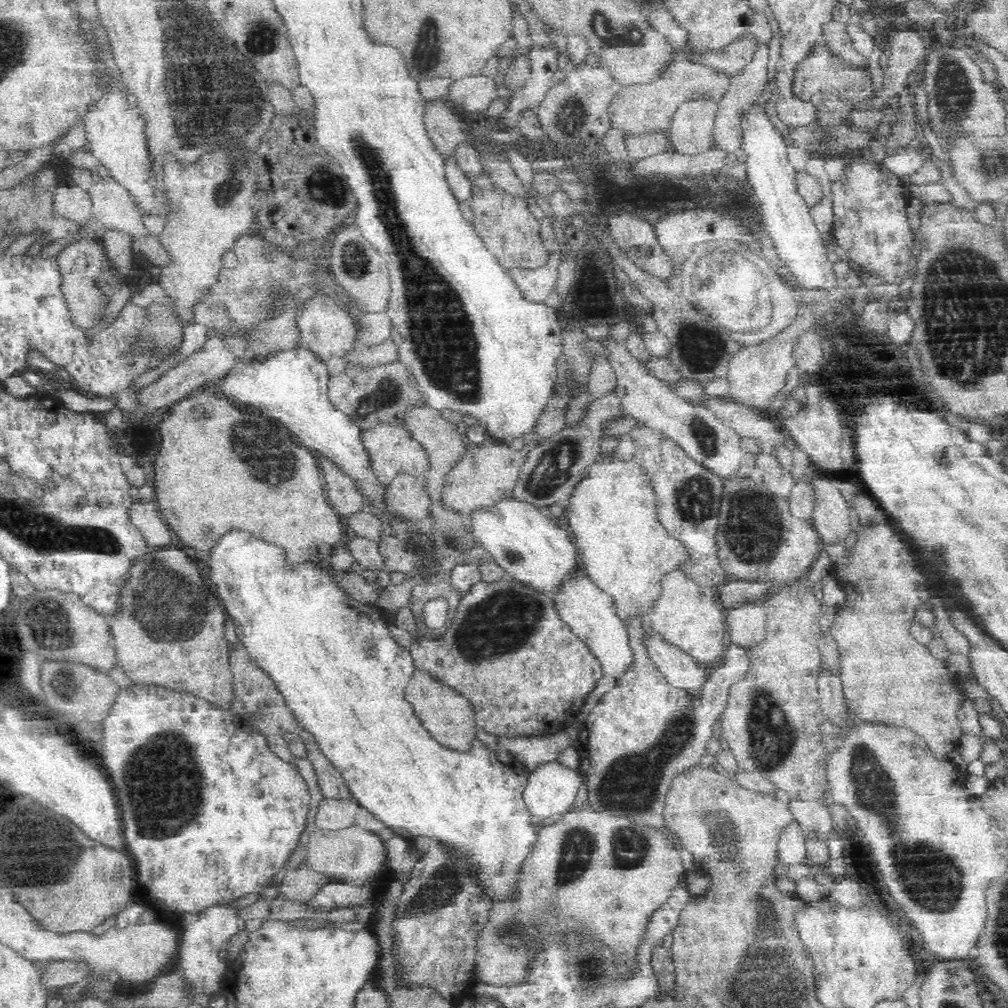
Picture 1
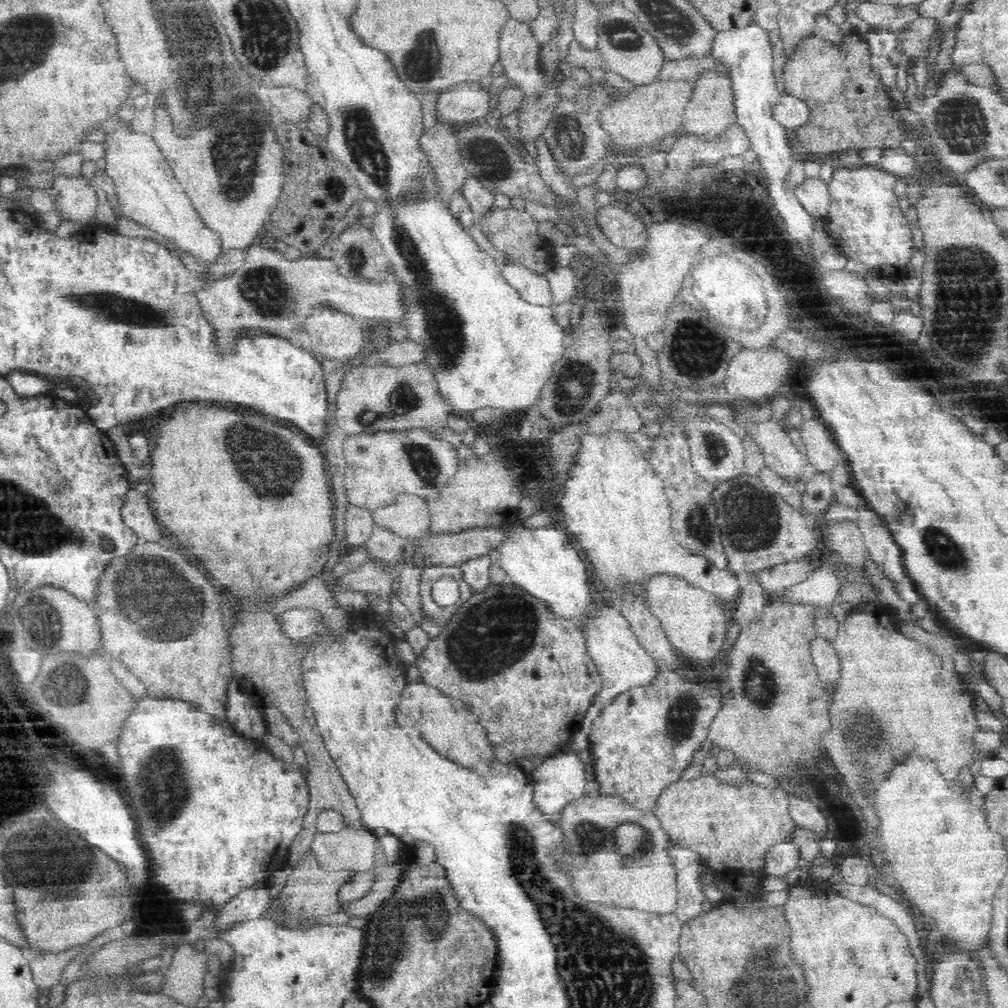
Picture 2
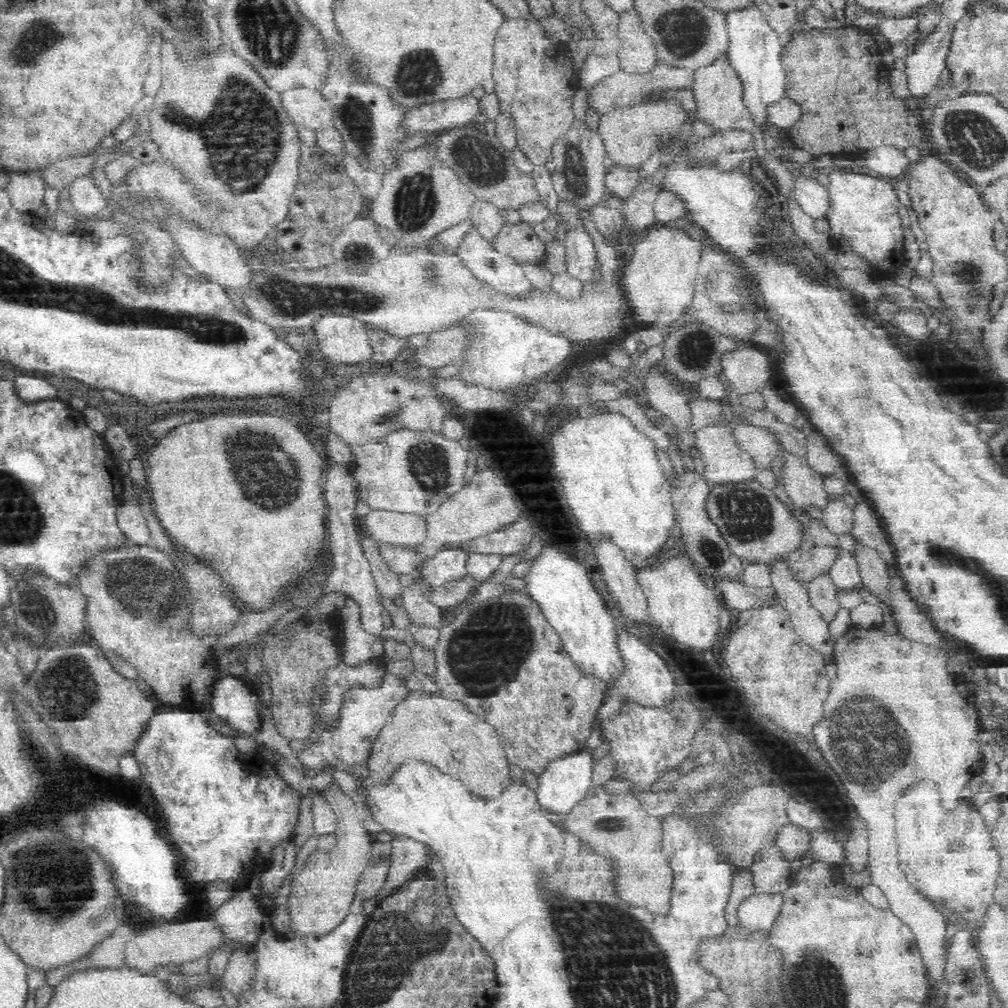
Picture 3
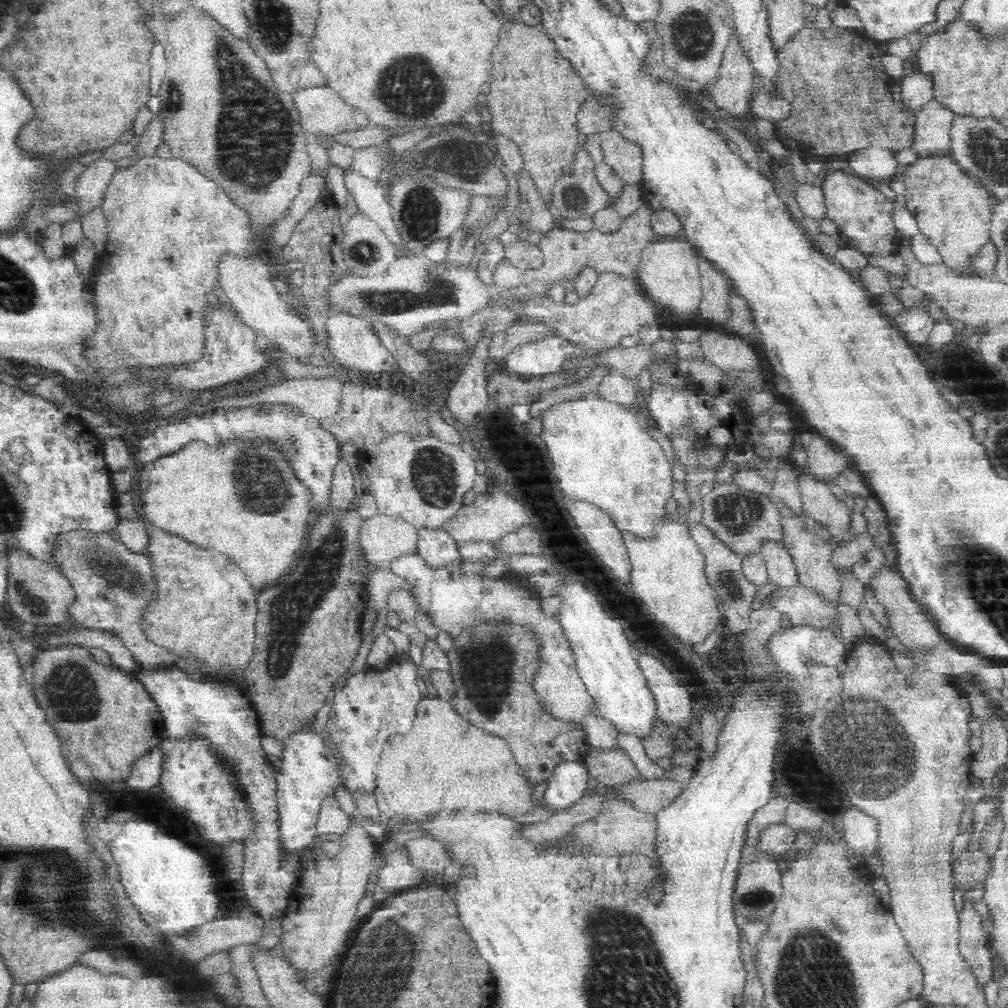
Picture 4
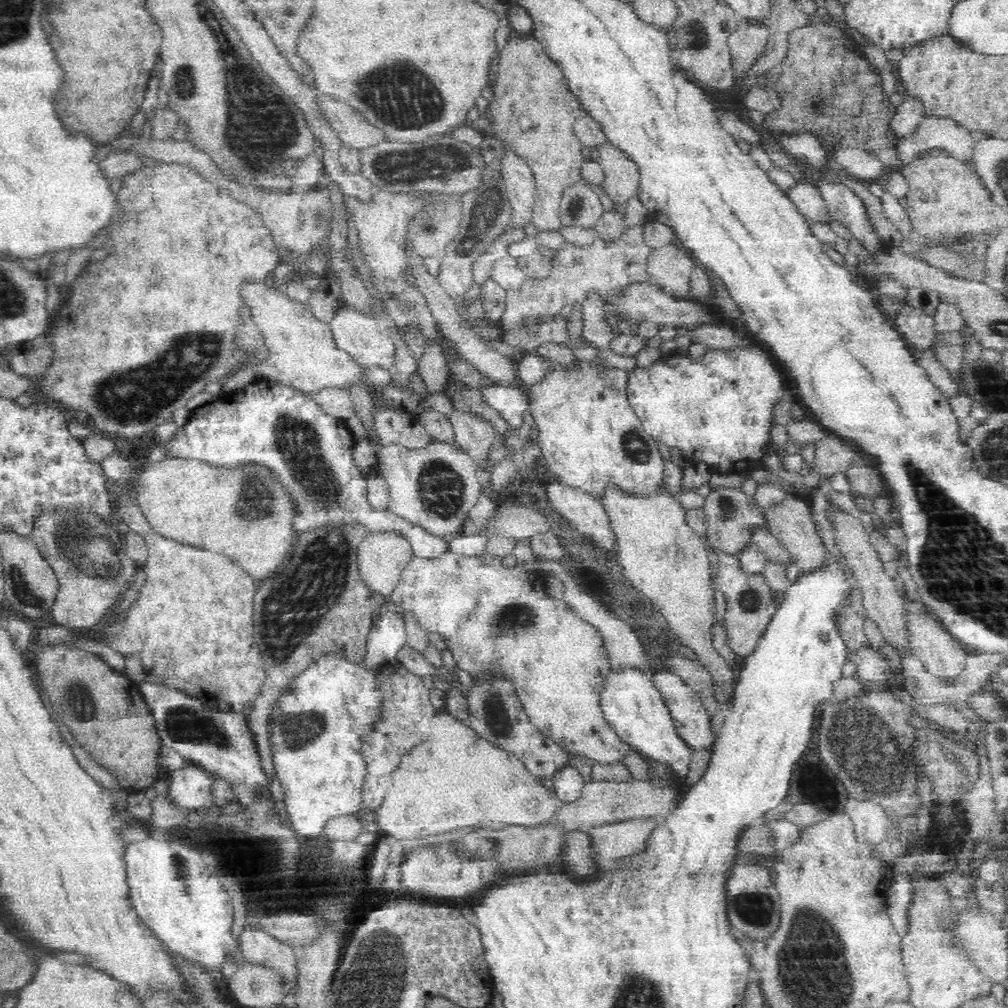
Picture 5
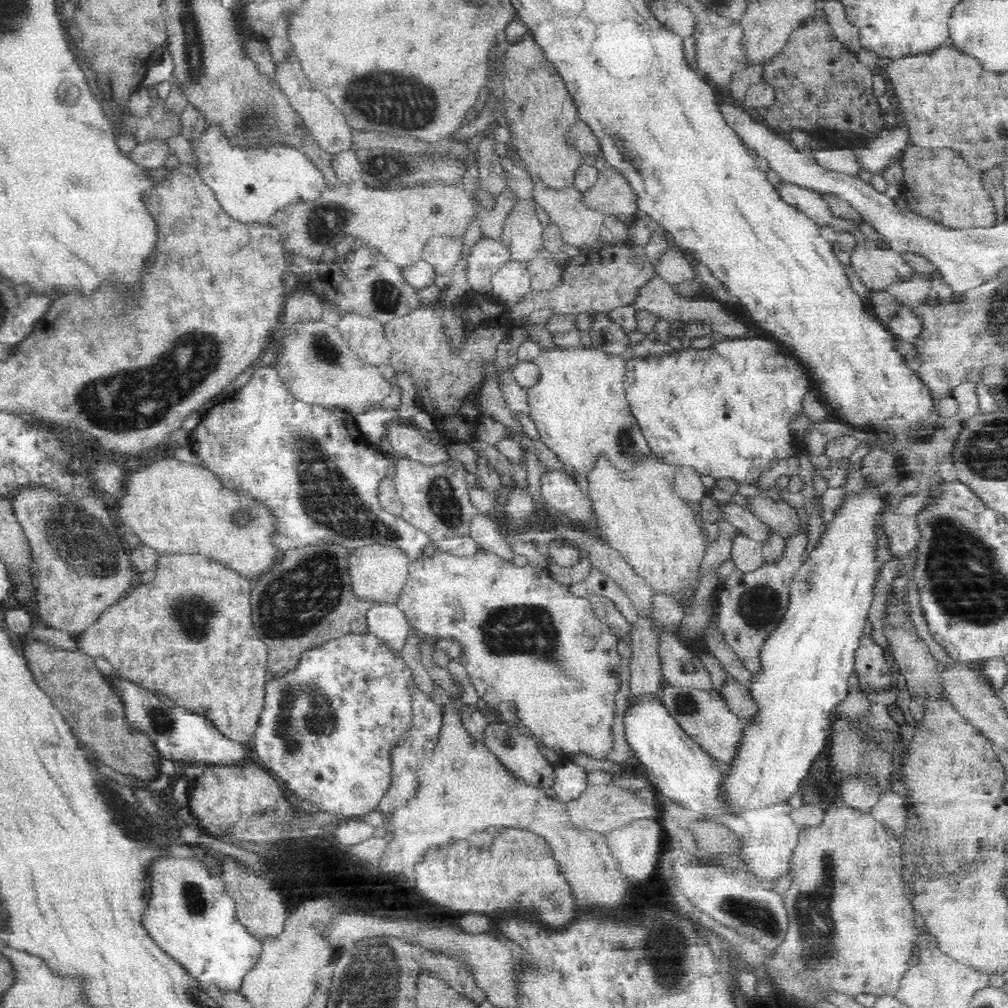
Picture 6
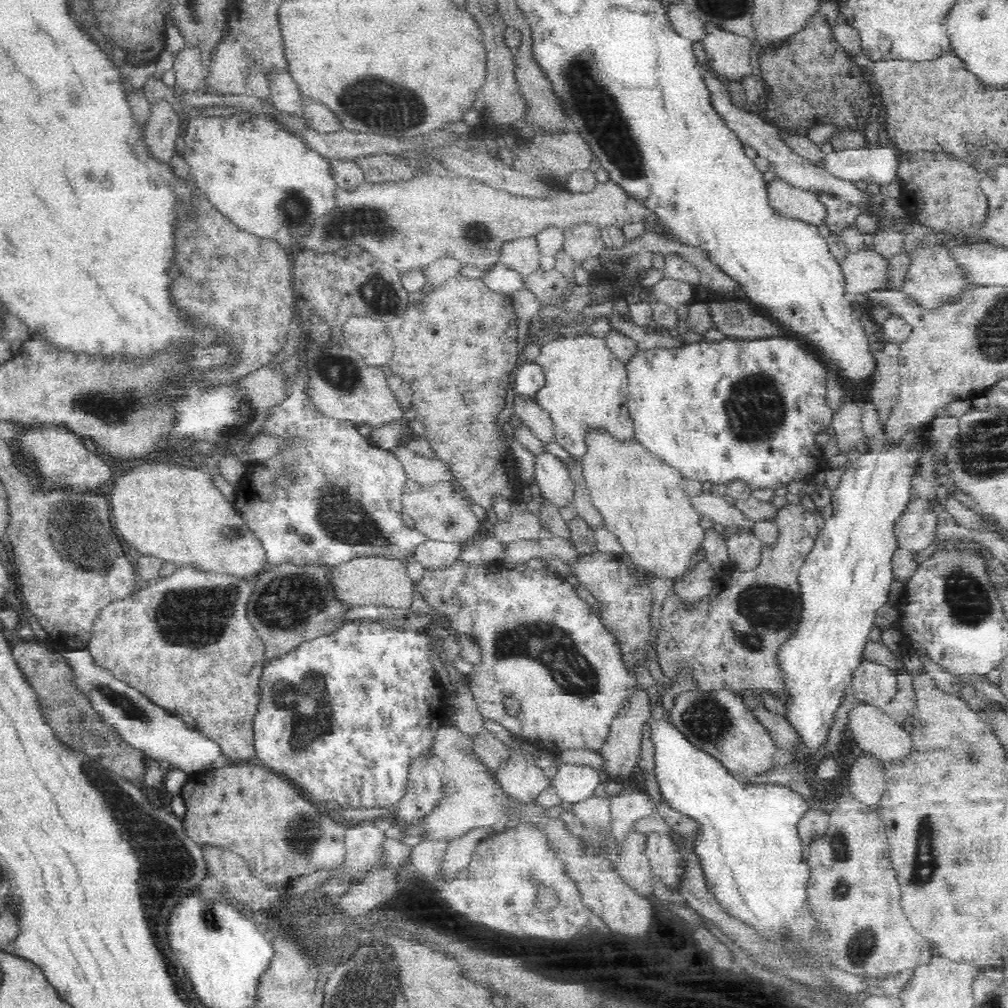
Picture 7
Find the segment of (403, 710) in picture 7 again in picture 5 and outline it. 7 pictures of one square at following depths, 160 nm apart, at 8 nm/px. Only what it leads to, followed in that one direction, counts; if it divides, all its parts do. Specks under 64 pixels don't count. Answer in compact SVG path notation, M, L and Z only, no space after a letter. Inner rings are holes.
M326 655L316 660L316 663L311 664L296 680L291 684L291 692L285 695L279 702L277 712L271 717L271 732L272 732L272 751L273 751L273 767L274 774L276 774L284 792L284 806L286 812L290 816L290 824L294 828L300 838L306 836L306 840L314 840L318 836L323 836L323 830L326 822L337 814L350 814L357 813L361 806L361 788L364 777L366 776L366 763L360 754L360 742L358 738L374 728L374 720L378 720L378 708L382 706L382 695L378 693L377 686L375 685L375 678L378 670L366 670L361 664L352 664L346 659L341 658L339 655Z

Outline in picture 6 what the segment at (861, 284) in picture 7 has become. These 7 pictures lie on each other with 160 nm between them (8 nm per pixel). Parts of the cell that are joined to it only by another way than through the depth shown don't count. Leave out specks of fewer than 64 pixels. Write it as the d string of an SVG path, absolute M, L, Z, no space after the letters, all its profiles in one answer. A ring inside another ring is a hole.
M866 238L857 239L857 244L850 253L849 259L850 269L860 277L861 283L869 292L885 291L888 286L895 283L908 283L918 274L912 265L908 265L908 262L902 257L902 253L895 252L891 248L881 247Z

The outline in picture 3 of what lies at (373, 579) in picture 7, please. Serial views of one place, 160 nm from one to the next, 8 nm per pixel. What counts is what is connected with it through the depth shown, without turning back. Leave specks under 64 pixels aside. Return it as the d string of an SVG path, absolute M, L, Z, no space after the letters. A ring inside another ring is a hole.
M371 510L362 520L366 531L380 543L414 548L427 535L426 517L418 513Z

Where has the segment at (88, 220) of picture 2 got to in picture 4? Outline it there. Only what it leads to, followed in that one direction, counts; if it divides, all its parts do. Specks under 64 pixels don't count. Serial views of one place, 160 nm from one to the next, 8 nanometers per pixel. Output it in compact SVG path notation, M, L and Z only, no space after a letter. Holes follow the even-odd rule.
M99 159L84 166L75 184L80 215L88 215L103 205L105 190L116 170L116 161L112 160Z

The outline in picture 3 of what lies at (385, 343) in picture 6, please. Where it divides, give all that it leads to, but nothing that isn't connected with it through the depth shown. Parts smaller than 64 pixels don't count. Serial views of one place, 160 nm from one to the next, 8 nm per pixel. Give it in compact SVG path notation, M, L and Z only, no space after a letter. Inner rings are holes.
M320 316L310 334L315 337L318 352L336 363L359 364L369 361L372 354L366 324L352 316Z

